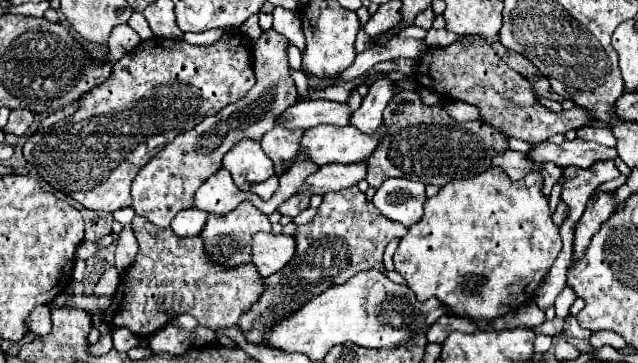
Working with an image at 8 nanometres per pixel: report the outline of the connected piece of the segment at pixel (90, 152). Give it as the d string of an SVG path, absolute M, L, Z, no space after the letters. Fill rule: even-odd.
M246 35L230 37L210 47L162 37L146 39L114 63L106 85L98 85L90 93L82 95L80 109L72 117L66 117L48 133L30 135L24 145L24 159L48 185L72 197L86 209L116 211L120 207L130 207L130 183L158 151L172 143L180 133L198 125L204 117L216 115L220 109L236 103L252 89L256 79L250 53L252 41Z

